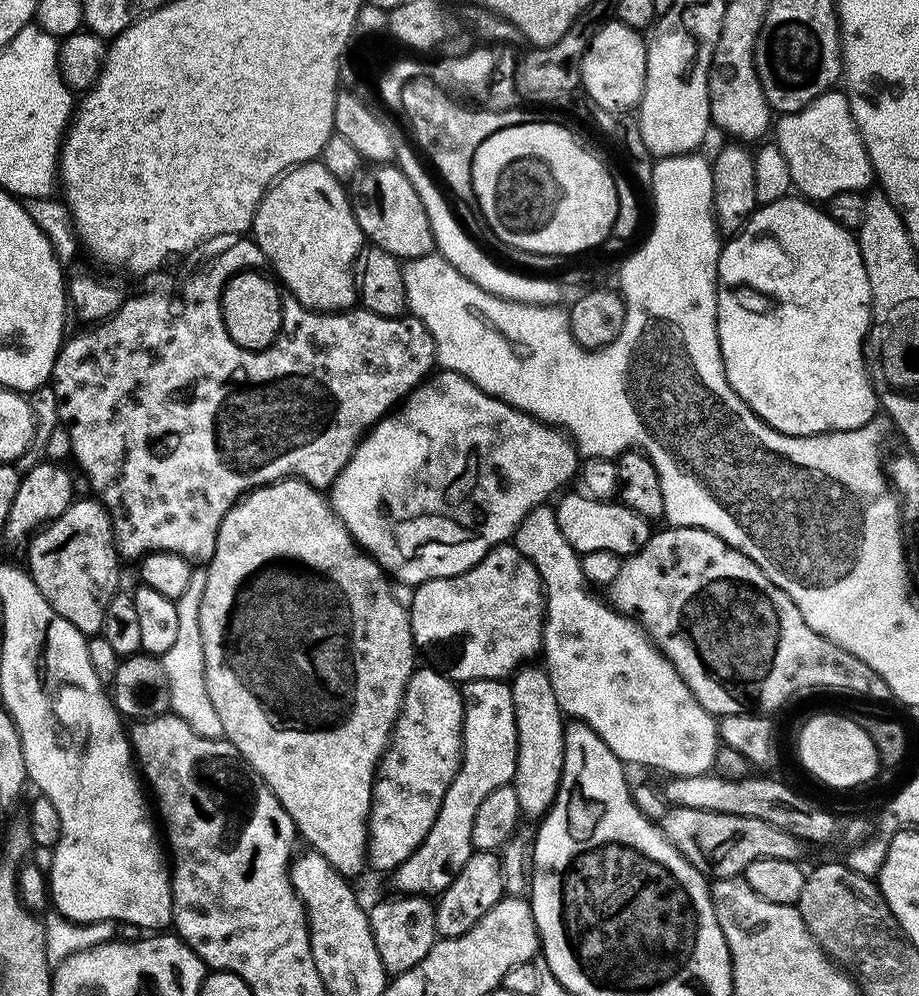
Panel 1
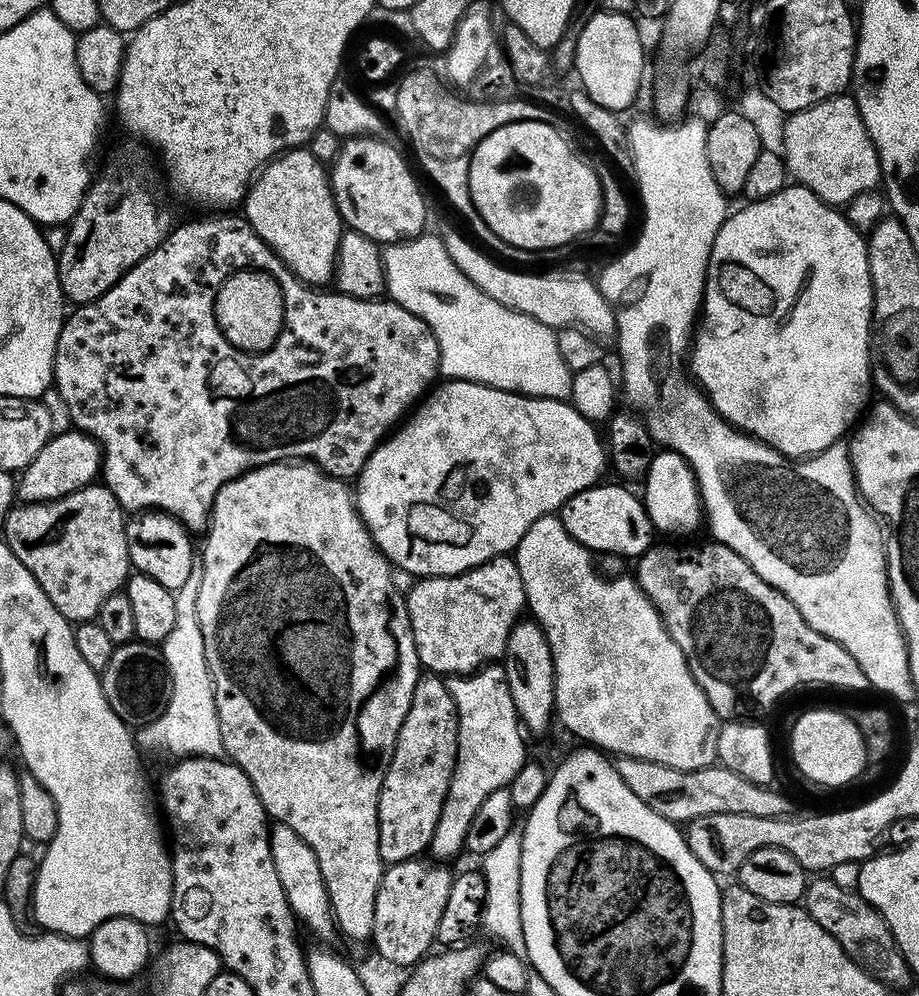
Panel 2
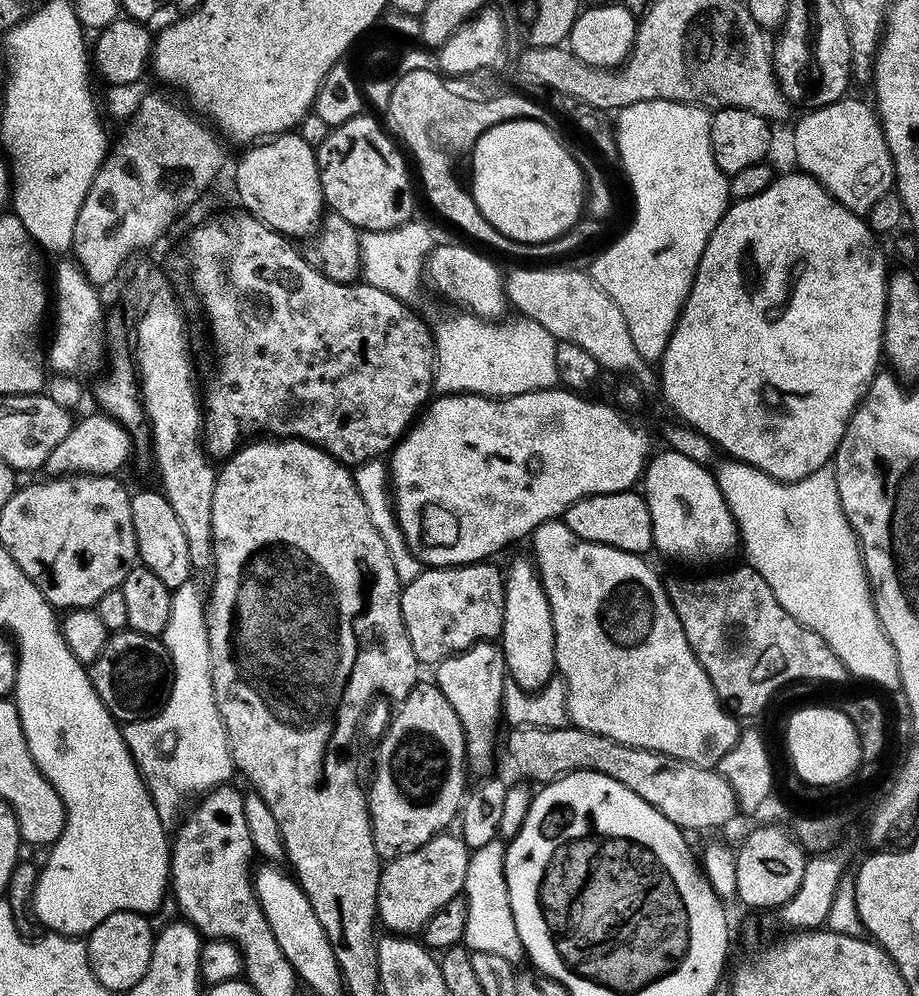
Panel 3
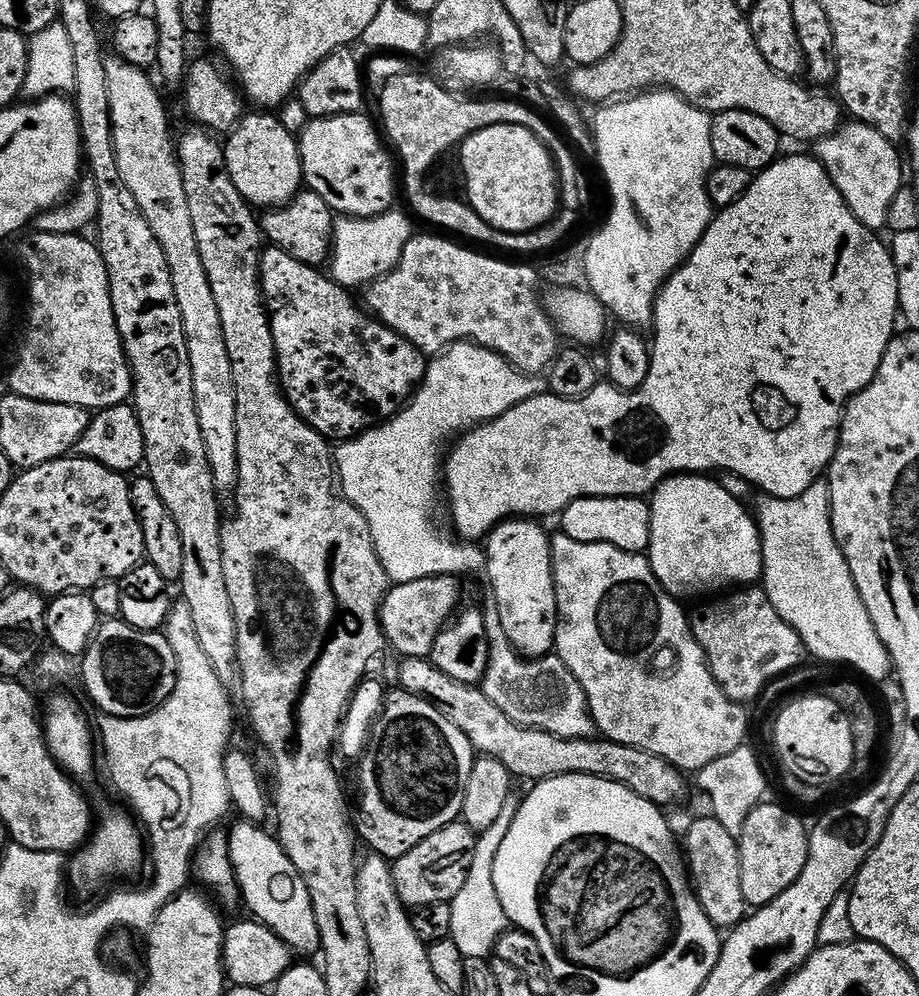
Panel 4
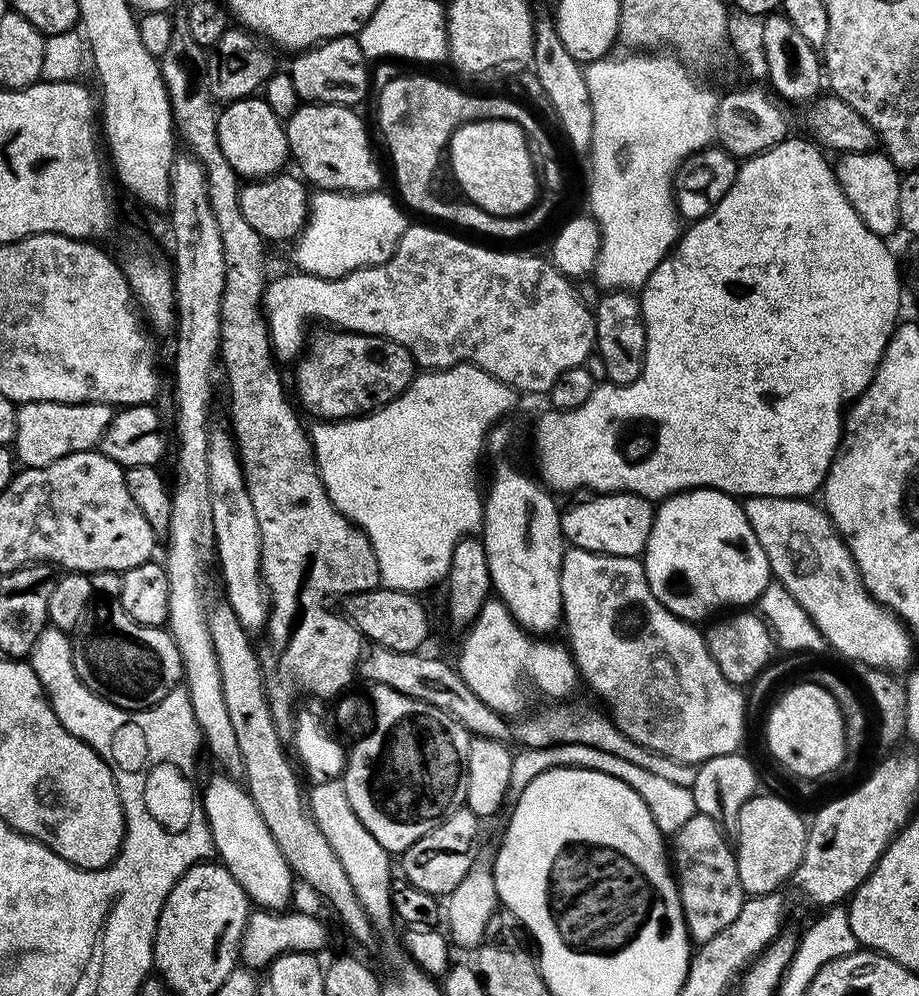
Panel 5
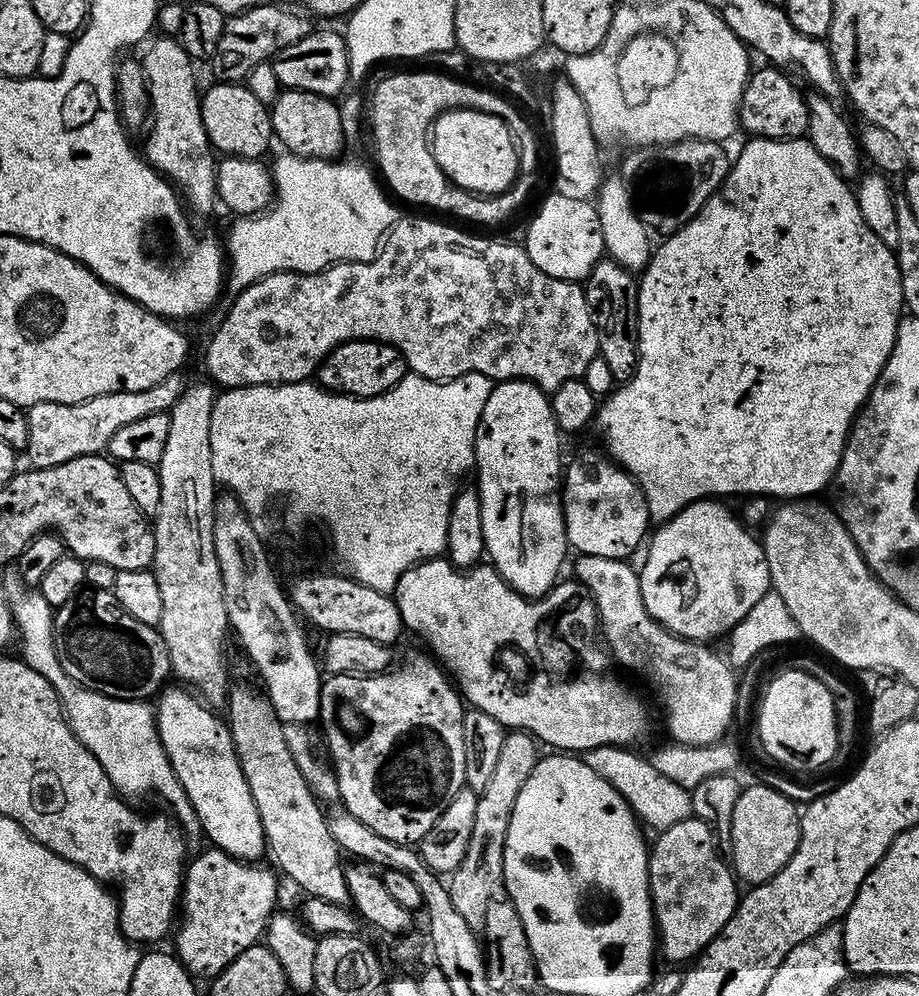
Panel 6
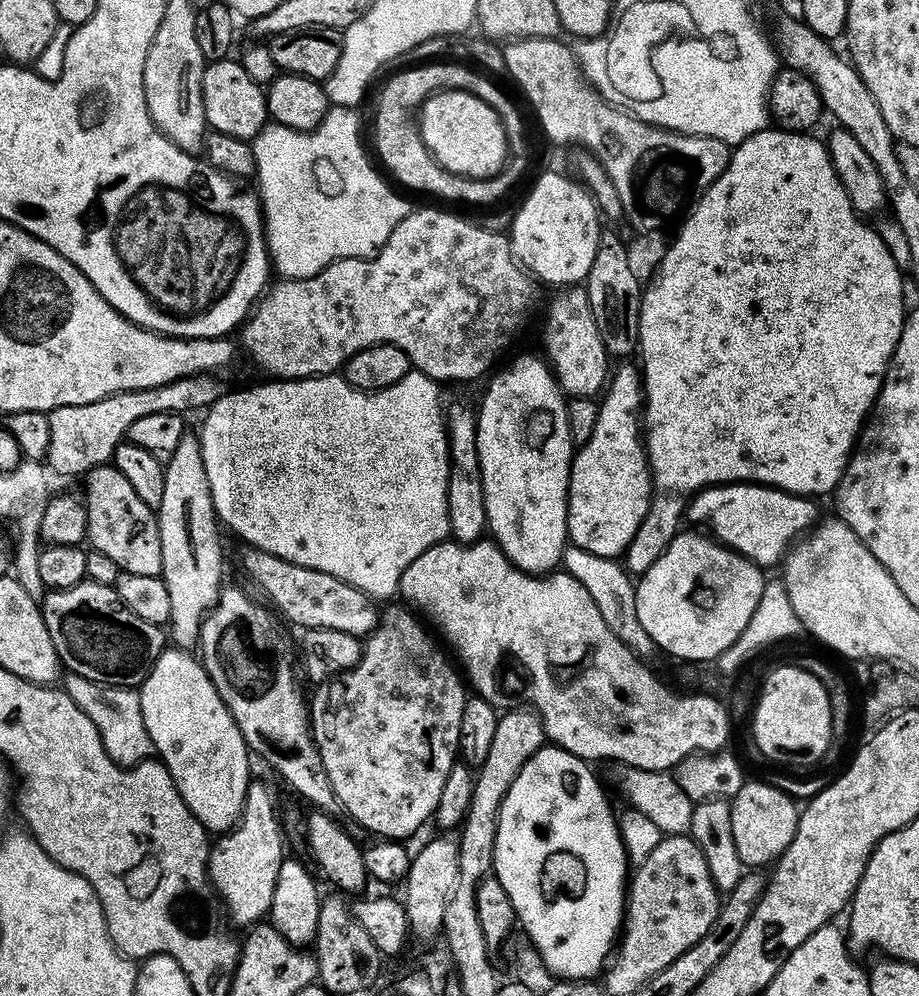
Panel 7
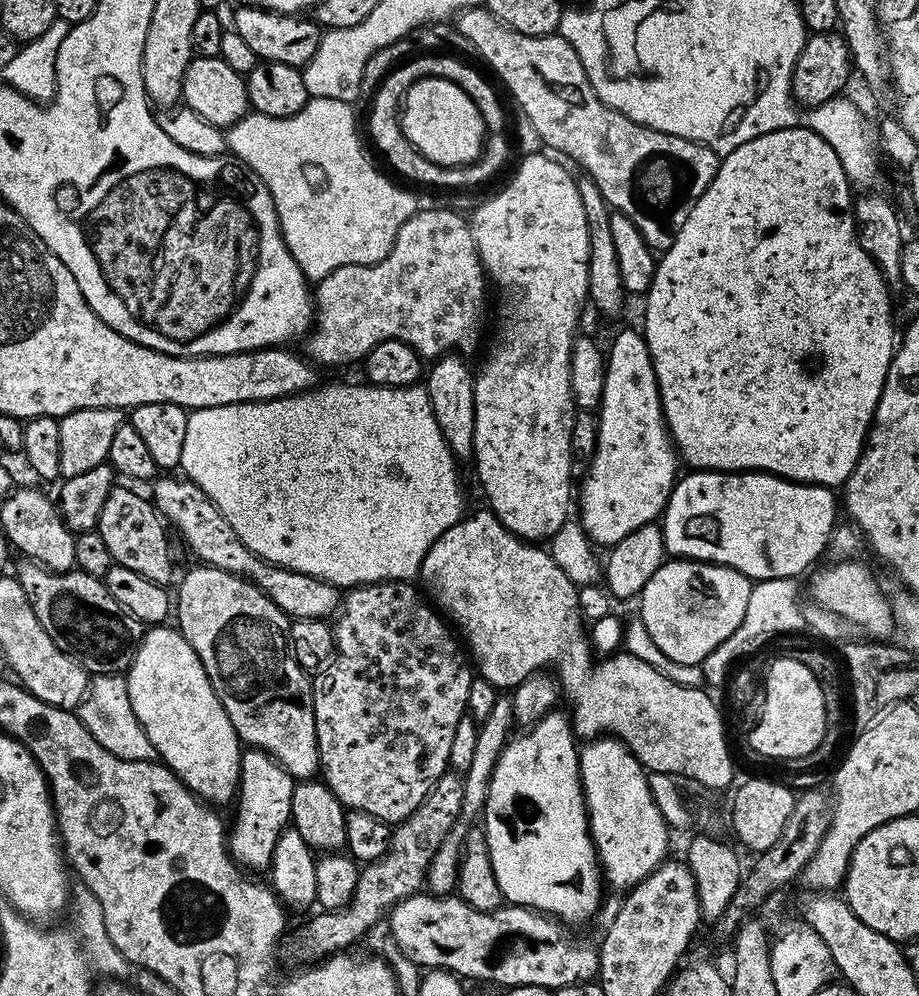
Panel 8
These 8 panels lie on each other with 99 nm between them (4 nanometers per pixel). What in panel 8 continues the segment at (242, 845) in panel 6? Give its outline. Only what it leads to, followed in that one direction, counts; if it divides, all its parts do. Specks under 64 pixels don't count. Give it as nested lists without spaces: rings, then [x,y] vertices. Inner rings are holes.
[[[169,626],[149,627],[140,640],[140,649],[136,651],[134,662],[126,673],[128,693],[130,694],[130,706],[134,706],[134,714],[138,718],[138,722],[142,722],[142,726],[146,730],[146,738],[150,738],[150,742],[154,746],[157,757],[159,757],[162,763],[164,763],[164,765],[167,766],[168,769],[172,771],[195,796],[199,796],[201,800],[213,806],[221,806],[220,804],[228,803],[228,805],[231,805],[233,801],[237,799],[240,786],[240,757],[242,755],[242,741],[239,734],[234,730],[234,726],[230,722],[230,718],[226,714],[226,710],[222,706],[222,702],[218,698],[218,694],[214,690],[210,678],[206,674],[202,662],[198,658],[198,654],[194,654],[190,642],[186,642],[186,638],[179,630],[175,627],[168,627]]]

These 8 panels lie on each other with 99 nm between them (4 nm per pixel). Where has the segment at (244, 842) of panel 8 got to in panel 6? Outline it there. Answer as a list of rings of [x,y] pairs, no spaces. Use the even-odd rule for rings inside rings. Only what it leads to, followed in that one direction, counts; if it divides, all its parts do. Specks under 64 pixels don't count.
[[[208,846],[205,852],[187,861],[178,905],[178,927],[174,932],[174,955],[193,977],[216,977],[242,950],[254,946],[265,935],[268,919],[278,908],[277,873],[271,867],[256,867],[260,866],[234,858],[215,846]]]

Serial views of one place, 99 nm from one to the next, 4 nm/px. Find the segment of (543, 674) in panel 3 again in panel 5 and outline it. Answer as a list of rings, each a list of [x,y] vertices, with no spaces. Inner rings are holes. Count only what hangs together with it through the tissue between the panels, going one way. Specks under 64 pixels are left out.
[[[508,464],[497,466],[488,492],[486,488],[482,539],[495,595],[525,632],[552,634],[561,627],[564,615],[560,567],[566,541],[560,529],[557,497],[532,476]]]

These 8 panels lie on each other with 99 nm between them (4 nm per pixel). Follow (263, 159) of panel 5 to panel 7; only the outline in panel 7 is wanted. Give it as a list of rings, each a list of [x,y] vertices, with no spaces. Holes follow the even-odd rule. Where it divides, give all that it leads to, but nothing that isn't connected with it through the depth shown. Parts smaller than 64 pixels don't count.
[[[239,59],[211,61],[202,74],[200,94],[204,107],[204,123],[213,132],[251,142],[256,139],[265,124],[269,123],[268,97],[265,89],[246,78],[246,70],[242,70]]]

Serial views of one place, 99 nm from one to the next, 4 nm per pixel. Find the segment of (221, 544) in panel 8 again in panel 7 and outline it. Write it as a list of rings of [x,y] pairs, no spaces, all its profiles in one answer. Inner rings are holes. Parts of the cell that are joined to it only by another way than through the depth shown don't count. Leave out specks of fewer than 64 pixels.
[[[244,546],[241,549],[240,556],[249,578],[268,595],[271,607],[276,607],[290,623],[297,624],[297,629],[346,630],[346,634],[364,638],[376,628],[377,601],[362,590],[334,578],[334,574],[291,564],[261,548]]]

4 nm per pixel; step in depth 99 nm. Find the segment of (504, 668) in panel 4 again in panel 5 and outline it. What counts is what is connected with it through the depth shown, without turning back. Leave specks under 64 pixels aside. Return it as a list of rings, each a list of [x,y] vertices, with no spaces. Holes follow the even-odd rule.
[[[552,704],[526,720],[521,719],[517,728],[514,728],[514,738],[523,747],[540,748],[550,747],[552,745],[586,745],[603,750],[606,754],[617,755],[618,758],[625,759],[626,762],[636,763],[637,766],[651,771],[655,775],[661,776],[670,782],[675,782],[678,786],[686,786],[691,788],[696,777],[697,767],[693,764],[678,763],[678,761],[666,758],[656,751],[650,750],[648,747],[642,746],[640,743],[634,742],[633,739],[626,738],[621,731],[617,730],[617,726],[613,723],[611,717],[605,713],[601,714],[594,710],[588,710],[582,706],[570,706],[571,704]]]

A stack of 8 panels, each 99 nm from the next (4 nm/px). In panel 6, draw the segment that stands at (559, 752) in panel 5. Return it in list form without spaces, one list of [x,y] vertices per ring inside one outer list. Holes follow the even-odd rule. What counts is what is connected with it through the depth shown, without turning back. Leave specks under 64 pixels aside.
[[[603,744],[583,752],[582,759],[586,766],[590,766],[590,770],[594,770],[594,774],[598,774],[598,778],[610,782],[610,786],[614,786],[614,790],[622,794],[637,821],[645,829],[663,830],[674,826],[674,822],[682,822],[693,815],[691,791],[656,770],[647,755],[639,756],[632,751],[636,750],[618,744]]]

